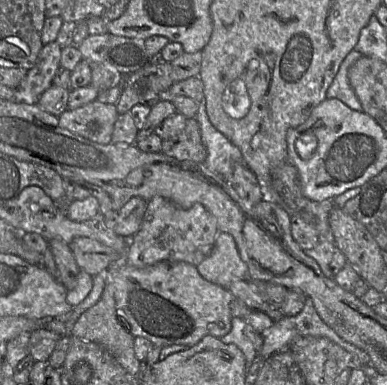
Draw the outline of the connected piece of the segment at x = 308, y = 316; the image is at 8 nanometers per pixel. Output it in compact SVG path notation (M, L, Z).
M307 297L301 312L294 316L284 316L269 329L263 331L263 345L258 352L262 358L290 348L295 337L326 337L345 350L356 355L363 365L370 365L371 359L366 351L345 341L318 314L313 300Z

